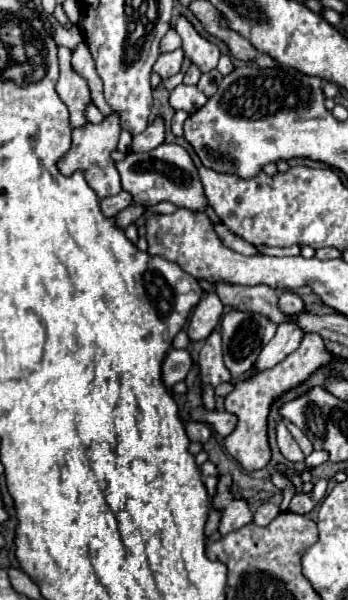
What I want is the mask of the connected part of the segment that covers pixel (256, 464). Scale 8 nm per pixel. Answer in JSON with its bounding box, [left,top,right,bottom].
[224,332,330,470]

